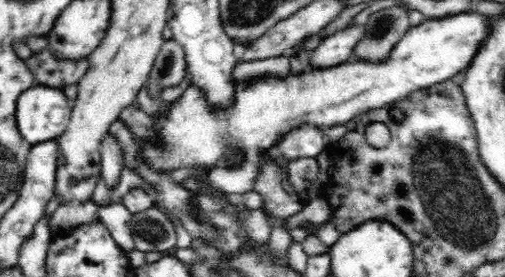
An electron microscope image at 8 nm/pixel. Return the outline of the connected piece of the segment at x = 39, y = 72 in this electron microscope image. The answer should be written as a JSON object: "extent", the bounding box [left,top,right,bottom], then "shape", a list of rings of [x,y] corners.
{"extent":[25,46,89,89],"shape":[[[45,46],[40,53],[32,52],[32,56],[25,61],[29,71],[35,76],[38,84],[45,85],[47,87],[55,87],[56,89],[62,89],[70,84],[76,84],[81,80],[81,77],[85,76],[85,72],[89,71],[89,58],[85,58],[79,61],[59,60],[53,57],[50,48]]]}

